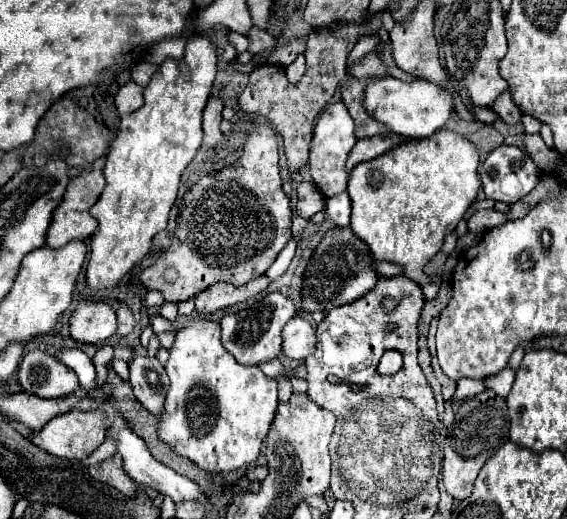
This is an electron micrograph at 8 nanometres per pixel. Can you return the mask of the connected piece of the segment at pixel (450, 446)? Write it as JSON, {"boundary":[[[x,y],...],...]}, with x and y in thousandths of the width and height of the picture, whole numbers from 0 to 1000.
{"boundary":[[[854,753],[811,780],[783,846],[783,888],[780,888],[780,927],[787,946],[801,961],[815,965],[829,958],[843,908],[882,865],[882,857],[896,850],[896,830],[899,803],[892,773],[878,765],[871,753]]]}

